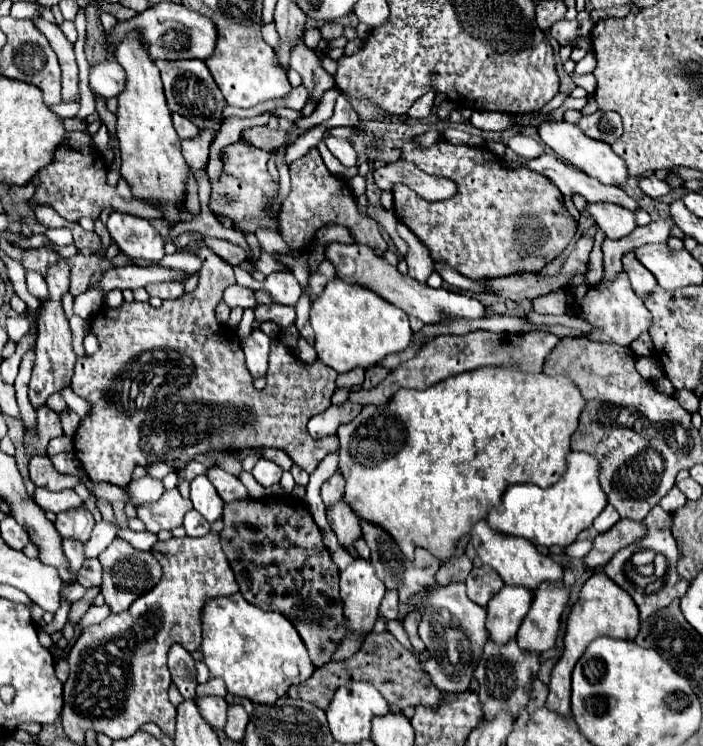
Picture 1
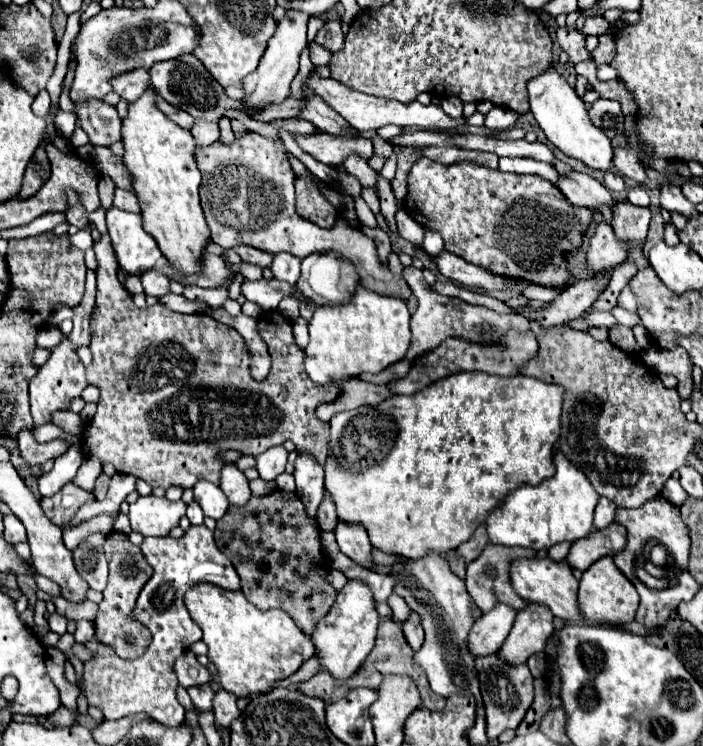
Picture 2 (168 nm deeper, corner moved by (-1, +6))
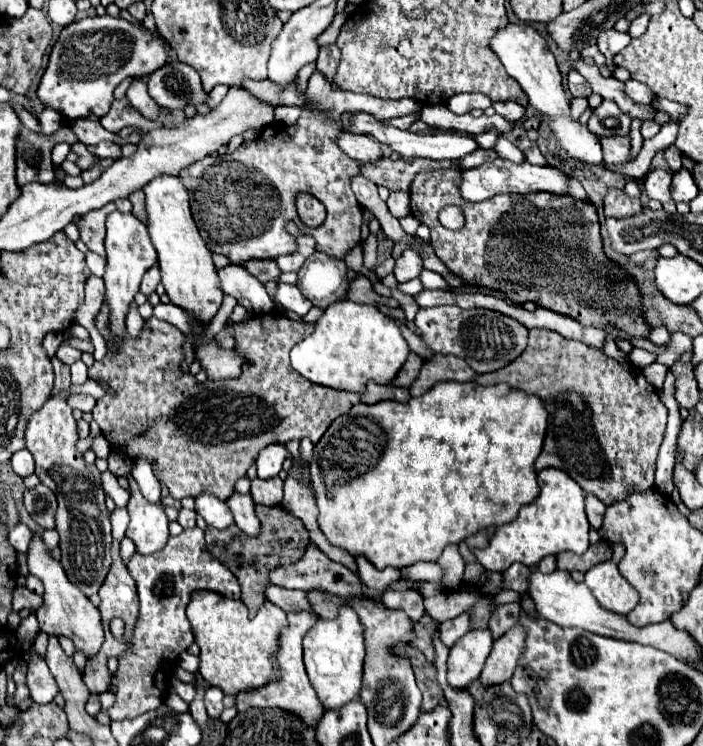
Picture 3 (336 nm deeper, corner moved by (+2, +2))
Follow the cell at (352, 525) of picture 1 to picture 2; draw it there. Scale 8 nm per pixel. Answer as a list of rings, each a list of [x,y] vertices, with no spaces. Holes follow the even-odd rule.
[[[338,520],[334,534],[336,534],[340,550],[348,558],[352,558],[356,564],[360,564],[364,568],[370,568],[372,544],[370,544],[368,532],[364,532],[362,524],[344,524],[342,520]]]

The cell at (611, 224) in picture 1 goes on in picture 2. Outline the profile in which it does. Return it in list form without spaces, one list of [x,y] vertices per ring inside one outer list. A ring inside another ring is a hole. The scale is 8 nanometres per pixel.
[[[570,172],[568,176],[562,176],[556,186],[560,188],[560,192],[564,192],[564,196],[574,206],[580,206],[580,208],[614,210],[618,204],[618,200],[612,198],[608,188],[602,186],[602,182],[582,172]]]

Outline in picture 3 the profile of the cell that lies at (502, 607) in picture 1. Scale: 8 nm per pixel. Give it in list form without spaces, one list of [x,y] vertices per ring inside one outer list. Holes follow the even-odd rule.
[[[473,630],[461,636],[449,650],[449,684],[453,684],[453,688],[469,688],[469,684],[479,678],[491,646],[493,638],[489,630]]]

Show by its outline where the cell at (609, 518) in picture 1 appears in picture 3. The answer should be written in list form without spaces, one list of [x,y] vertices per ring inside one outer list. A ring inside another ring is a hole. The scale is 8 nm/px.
[[[587,494],[585,496],[585,512],[587,512],[587,520],[589,524],[599,530],[601,528],[601,522],[603,522],[603,514],[605,514],[605,504],[593,496],[593,494]]]

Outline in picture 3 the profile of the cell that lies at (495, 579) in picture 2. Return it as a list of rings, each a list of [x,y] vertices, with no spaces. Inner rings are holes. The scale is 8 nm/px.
[[[499,604],[489,620],[489,630],[493,632],[493,638],[501,638],[511,626],[517,624],[519,620],[519,610],[521,604]]]

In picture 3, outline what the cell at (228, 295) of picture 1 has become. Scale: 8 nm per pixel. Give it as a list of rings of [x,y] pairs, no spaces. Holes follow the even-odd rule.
[[[279,282],[277,294],[275,294],[273,300],[275,300],[277,304],[285,306],[287,310],[299,314],[301,318],[303,318],[303,316],[311,310],[311,306],[313,306],[311,300],[305,298],[305,296],[301,294],[301,290],[299,290],[295,284],[283,284],[283,282]]]

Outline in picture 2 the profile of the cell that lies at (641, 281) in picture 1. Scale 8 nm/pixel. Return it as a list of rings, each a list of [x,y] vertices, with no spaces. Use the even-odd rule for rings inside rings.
[[[622,200],[614,208],[612,228],[620,242],[628,244],[628,260],[632,260],[638,270],[648,268],[648,260],[644,256],[644,242],[650,224],[650,210],[632,206],[628,200]]]

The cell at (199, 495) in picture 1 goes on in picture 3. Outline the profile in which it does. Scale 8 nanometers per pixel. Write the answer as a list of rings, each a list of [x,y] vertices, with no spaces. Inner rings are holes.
[[[207,492],[195,498],[195,512],[205,518],[207,526],[213,526],[219,530],[229,528],[233,524],[233,514],[229,512],[229,506]]]

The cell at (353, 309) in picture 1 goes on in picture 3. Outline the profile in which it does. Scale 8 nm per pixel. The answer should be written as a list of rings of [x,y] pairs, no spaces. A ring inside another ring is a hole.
[[[339,300],[331,304],[317,320],[311,336],[303,338],[291,350],[291,366],[309,382],[361,394],[369,380],[377,384],[391,384],[393,376],[405,364],[409,346],[399,332],[399,326],[375,306]]]

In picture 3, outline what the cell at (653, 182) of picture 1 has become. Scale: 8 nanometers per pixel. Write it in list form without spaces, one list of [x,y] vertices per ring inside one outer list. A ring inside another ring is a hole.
[[[611,136],[611,138],[599,138],[603,146],[603,156],[607,164],[619,164],[629,162],[629,138],[627,136]]]

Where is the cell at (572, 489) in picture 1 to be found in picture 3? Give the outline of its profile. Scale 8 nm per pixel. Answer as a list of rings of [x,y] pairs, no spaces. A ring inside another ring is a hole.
[[[557,468],[541,470],[537,474],[537,480],[539,480],[539,488],[541,488],[537,500],[533,504],[529,504],[529,506],[523,506],[515,522],[499,526],[487,548],[473,552],[475,558],[485,566],[485,570],[505,572],[513,562],[535,566],[545,556],[557,556],[559,552],[565,552],[565,550],[575,552],[575,554],[587,552],[587,548],[589,548],[589,534],[587,534],[589,532],[589,522],[587,522],[587,516],[585,516],[585,492],[581,490],[581,486],[577,486],[573,482],[573,478],[569,478],[565,472],[561,472]]]

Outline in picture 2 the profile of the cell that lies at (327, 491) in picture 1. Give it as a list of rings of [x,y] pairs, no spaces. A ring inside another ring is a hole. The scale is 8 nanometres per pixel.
[[[324,494],[324,500],[318,506],[318,526],[320,526],[320,530],[326,530],[326,532],[334,530],[336,520],[338,520],[338,516],[336,516],[336,506],[332,504],[332,496]]]

